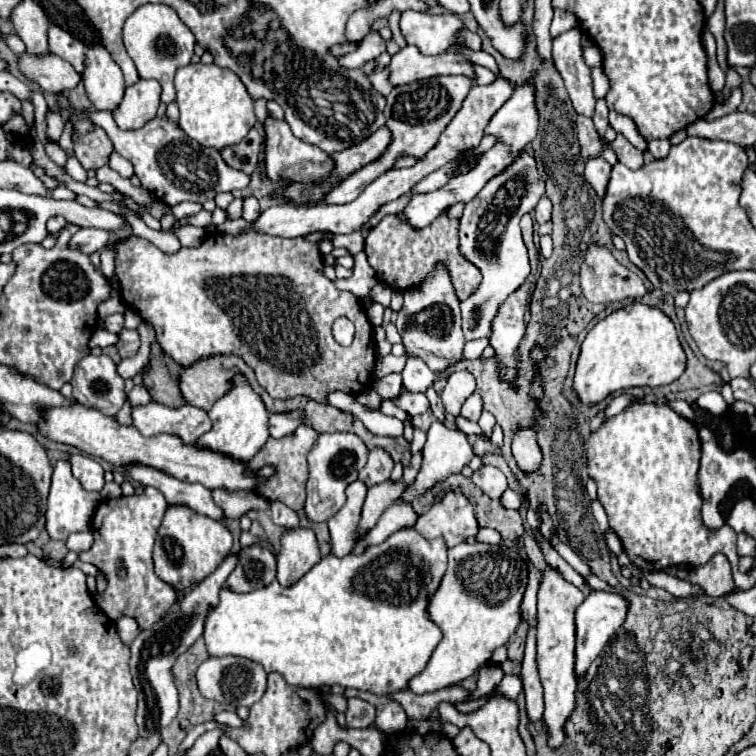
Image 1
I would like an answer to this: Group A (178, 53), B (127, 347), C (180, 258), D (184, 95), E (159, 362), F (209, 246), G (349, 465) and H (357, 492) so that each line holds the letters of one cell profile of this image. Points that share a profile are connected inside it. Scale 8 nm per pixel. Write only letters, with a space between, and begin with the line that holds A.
A
B
C F
D
E
G
H

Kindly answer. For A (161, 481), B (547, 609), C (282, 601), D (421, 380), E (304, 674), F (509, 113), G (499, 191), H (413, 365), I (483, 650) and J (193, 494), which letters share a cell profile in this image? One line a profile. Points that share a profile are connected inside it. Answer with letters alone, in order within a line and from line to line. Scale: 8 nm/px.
A J
B
C E
D H
F
G
I

